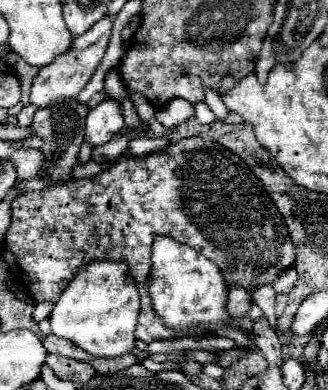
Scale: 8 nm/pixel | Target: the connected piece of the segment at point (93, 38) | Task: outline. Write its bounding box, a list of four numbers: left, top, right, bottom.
[29,16,115,108]

